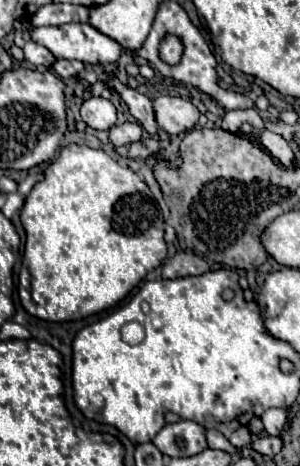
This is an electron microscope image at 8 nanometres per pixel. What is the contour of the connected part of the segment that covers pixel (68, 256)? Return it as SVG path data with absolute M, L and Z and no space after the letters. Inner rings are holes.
M67 145L61 151L59 159L45 169L45 179L27 195L21 223L27 241L19 297L31 315L45 321L77 321L115 307L167 255L163 215L149 187L129 167L121 167L111 155L91 147Z

